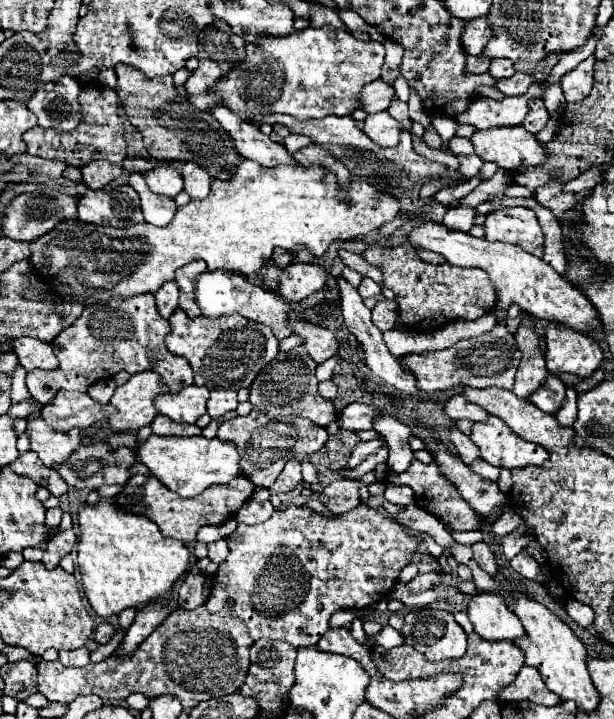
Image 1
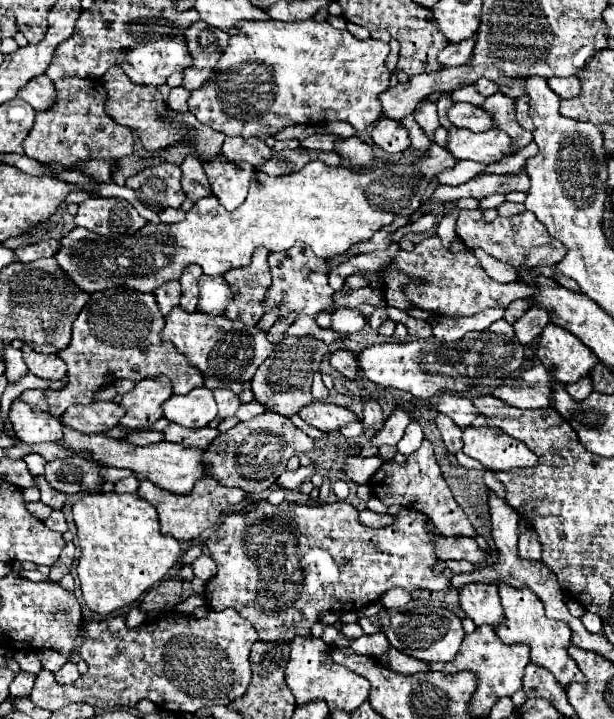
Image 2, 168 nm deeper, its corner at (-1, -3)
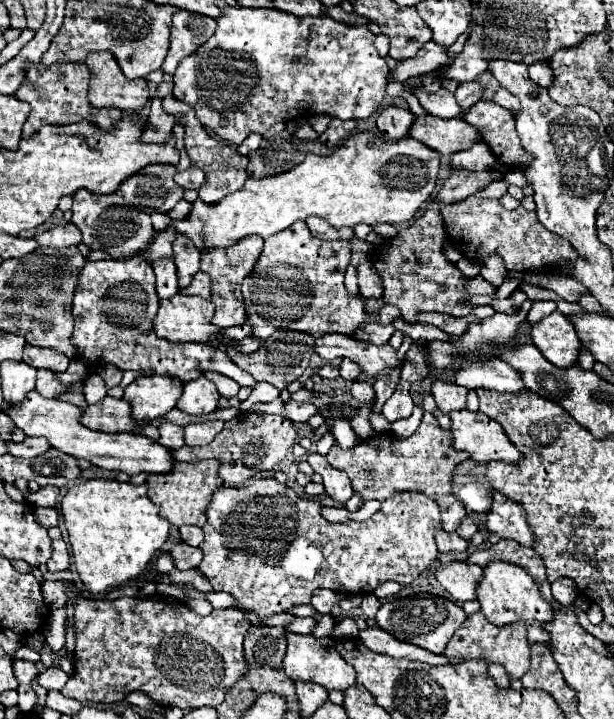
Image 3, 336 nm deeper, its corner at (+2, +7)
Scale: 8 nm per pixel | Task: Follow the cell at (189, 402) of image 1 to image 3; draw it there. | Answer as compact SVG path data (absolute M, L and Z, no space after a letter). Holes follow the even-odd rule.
M202 376L198 380L184 384L184 392L182 392L176 408L190 416L204 416L218 408L218 400L220 400L220 394L218 394L214 382L210 382Z

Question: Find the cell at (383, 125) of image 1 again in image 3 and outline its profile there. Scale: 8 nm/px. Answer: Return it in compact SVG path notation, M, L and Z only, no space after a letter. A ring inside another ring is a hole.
M388 106L386 110L380 112L376 126L384 138L400 140L408 134L408 128L412 122L414 122L414 114L410 110L400 106Z

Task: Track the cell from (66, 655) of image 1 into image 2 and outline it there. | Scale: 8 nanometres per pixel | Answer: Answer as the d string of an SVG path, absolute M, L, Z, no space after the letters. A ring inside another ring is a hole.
M65 662L57 672L55 672L55 680L61 682L61 684L71 684L79 678L79 670L77 670L77 664L75 662Z

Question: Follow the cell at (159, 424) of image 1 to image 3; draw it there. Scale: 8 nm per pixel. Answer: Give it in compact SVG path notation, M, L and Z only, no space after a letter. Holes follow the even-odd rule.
M208 420L200 424L188 424L184 428L186 444L190 446L206 446L214 440L214 436L224 428L224 420Z

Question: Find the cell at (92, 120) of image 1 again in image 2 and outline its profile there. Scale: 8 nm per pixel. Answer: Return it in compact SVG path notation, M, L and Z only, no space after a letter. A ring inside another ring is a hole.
M65 78L57 80L57 108L51 108L49 112L35 116L35 126L27 134L23 148L29 158L35 158L41 164L57 164L61 168L77 168L79 162L89 162L93 158L97 160L109 160L117 162L129 154L133 154L133 132L127 126L117 124L107 112L107 92L103 88L101 80L89 80L89 78Z

